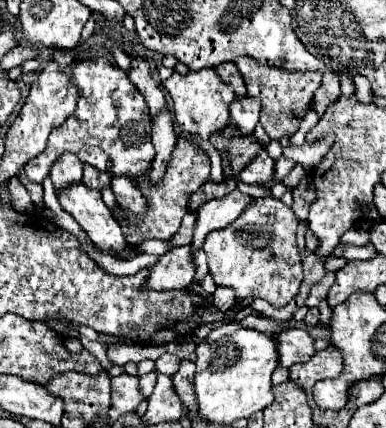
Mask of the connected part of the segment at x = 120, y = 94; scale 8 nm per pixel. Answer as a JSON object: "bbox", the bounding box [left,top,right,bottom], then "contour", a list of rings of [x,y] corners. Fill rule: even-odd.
{"bbox":[25,57,155,183],"contour":[[[99,57],[75,65],[73,83],[81,91],[77,109],[63,125],[51,131],[47,149],[25,165],[27,177],[41,183],[49,175],[49,167],[65,151],[75,153],[83,163],[89,163],[99,171],[107,171],[109,175],[129,177],[147,171],[155,157],[151,143],[151,113],[147,113],[147,103],[135,85],[131,85],[127,73],[109,59]]]}

